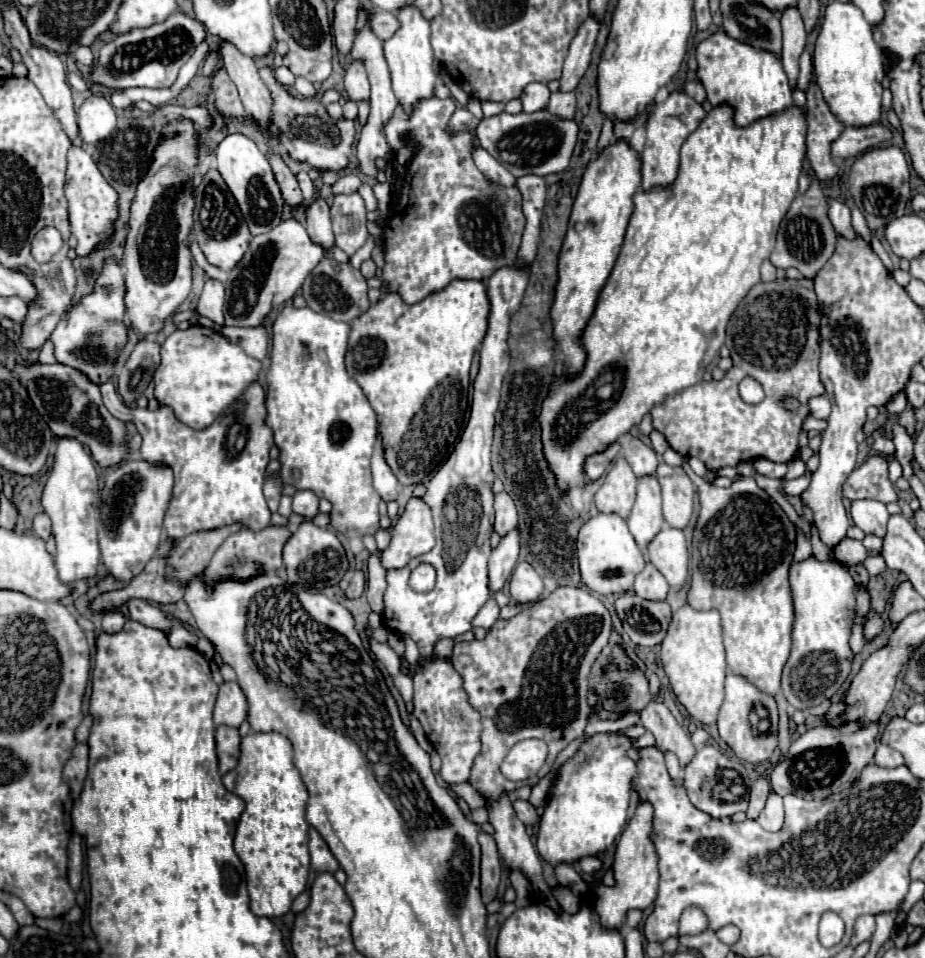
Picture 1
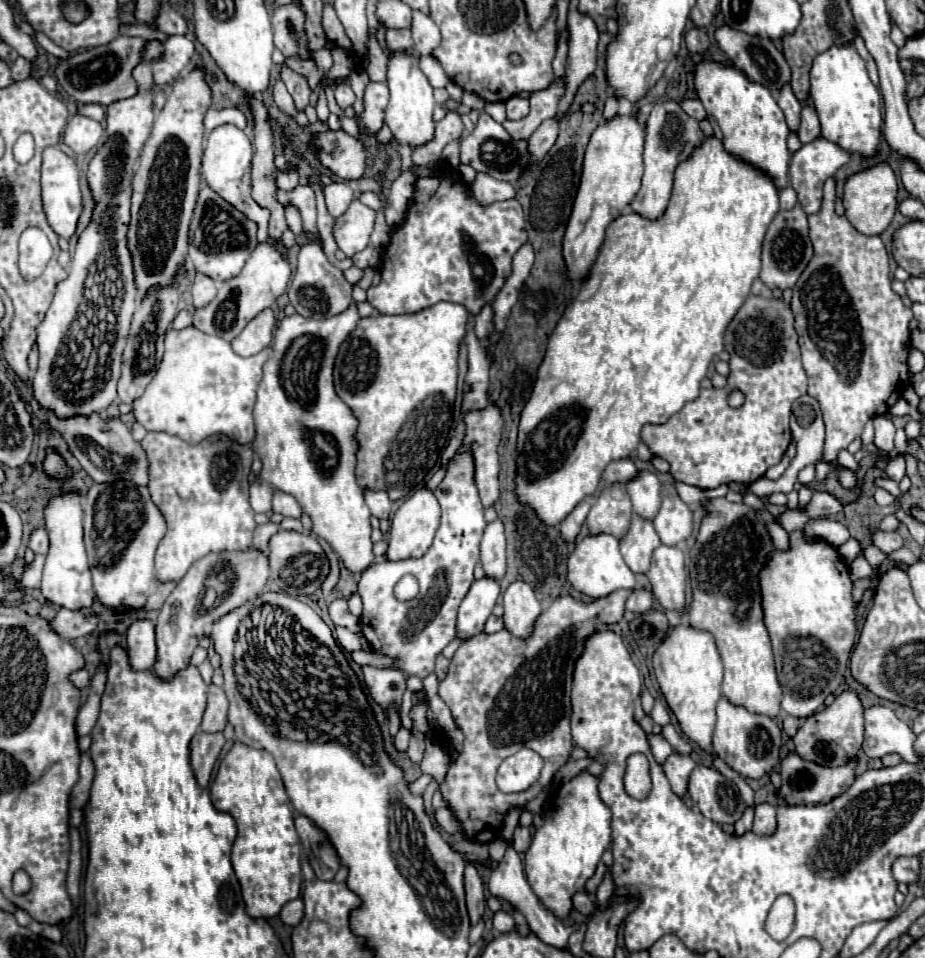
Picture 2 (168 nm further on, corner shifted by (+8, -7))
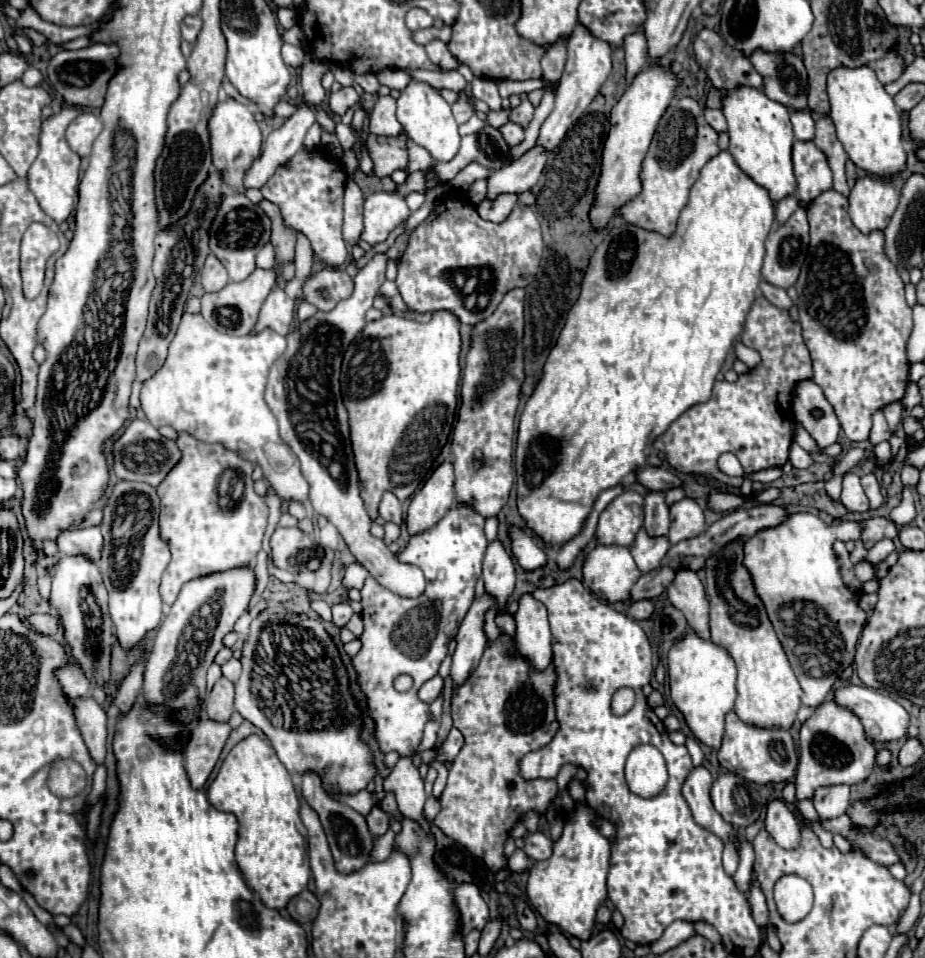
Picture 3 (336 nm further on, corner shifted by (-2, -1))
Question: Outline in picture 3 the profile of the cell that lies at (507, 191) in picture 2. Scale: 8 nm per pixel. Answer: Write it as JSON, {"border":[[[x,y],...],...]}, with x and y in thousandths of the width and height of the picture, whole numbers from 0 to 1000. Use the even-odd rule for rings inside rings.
{"border":[[[543,201],[536,208],[523,208],[517,214],[517,222],[521,224],[521,229],[530,229],[534,233],[541,233],[543,229],[547,229],[547,224],[551,224],[558,210],[560,210],[558,201]]]}

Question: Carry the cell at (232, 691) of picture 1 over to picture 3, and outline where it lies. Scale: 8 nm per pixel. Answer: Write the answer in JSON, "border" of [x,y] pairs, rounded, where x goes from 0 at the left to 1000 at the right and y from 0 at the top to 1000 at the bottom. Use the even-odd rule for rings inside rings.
{"border":[[[238,707],[223,730],[223,746],[229,753],[244,755],[253,742],[253,713]]]}

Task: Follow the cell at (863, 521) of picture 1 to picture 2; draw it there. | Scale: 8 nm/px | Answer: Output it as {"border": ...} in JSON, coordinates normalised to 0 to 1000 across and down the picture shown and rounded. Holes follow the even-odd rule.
{"border":[[[945,554],[943,556],[943,567],[956,577],[964,577],[964,575],[969,575],[969,573],[973,573],[977,569],[977,563],[969,554],[964,554],[964,556]]]}

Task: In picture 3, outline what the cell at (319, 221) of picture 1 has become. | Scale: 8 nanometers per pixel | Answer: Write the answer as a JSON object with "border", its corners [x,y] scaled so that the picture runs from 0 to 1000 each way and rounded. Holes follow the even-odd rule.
{"border":[[[348,279],[339,283],[329,300],[329,312],[346,325],[359,325],[370,312],[378,310],[383,304],[383,293],[372,279]]]}

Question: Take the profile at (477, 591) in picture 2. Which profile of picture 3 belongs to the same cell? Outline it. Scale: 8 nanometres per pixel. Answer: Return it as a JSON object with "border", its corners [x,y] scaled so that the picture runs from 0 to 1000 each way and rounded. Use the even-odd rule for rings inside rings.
{"border":[[[523,619],[521,623],[515,623],[508,632],[502,648],[497,650],[495,663],[493,663],[493,680],[489,684],[489,700],[486,707],[491,709],[491,717],[512,700],[512,692],[517,692],[517,684],[521,684],[528,667],[523,661],[523,642],[534,632],[534,623],[530,619]]]}

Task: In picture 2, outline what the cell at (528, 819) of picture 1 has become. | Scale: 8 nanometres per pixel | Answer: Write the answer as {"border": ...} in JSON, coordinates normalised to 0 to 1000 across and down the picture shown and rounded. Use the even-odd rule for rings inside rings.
{"border":[[[558,863],[558,865],[556,865],[556,880],[554,880],[554,884],[556,884],[560,890],[569,890],[573,880],[575,880],[575,876],[573,876],[573,865],[571,865],[571,863]]]}

